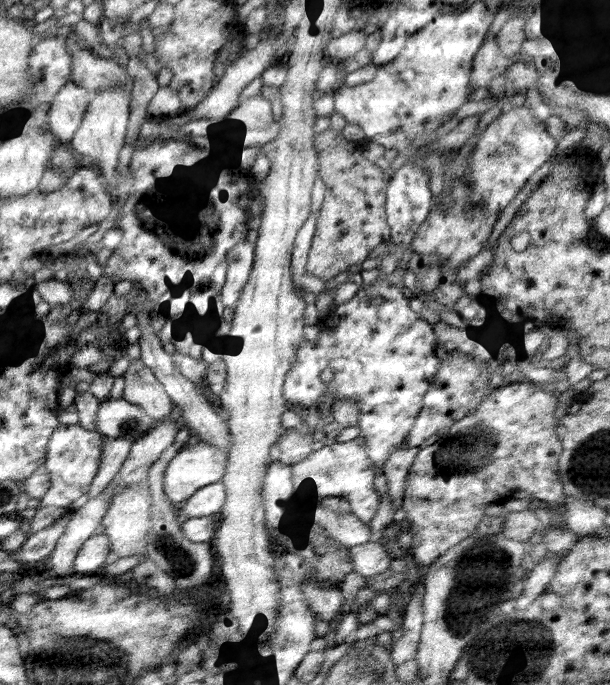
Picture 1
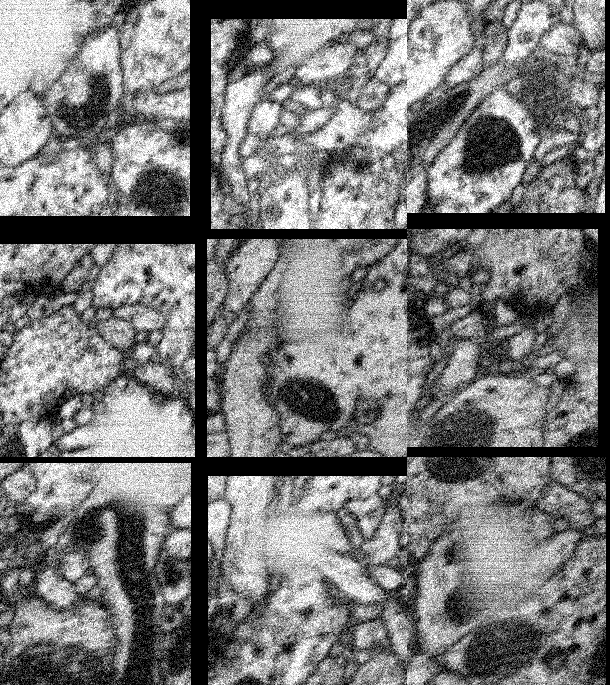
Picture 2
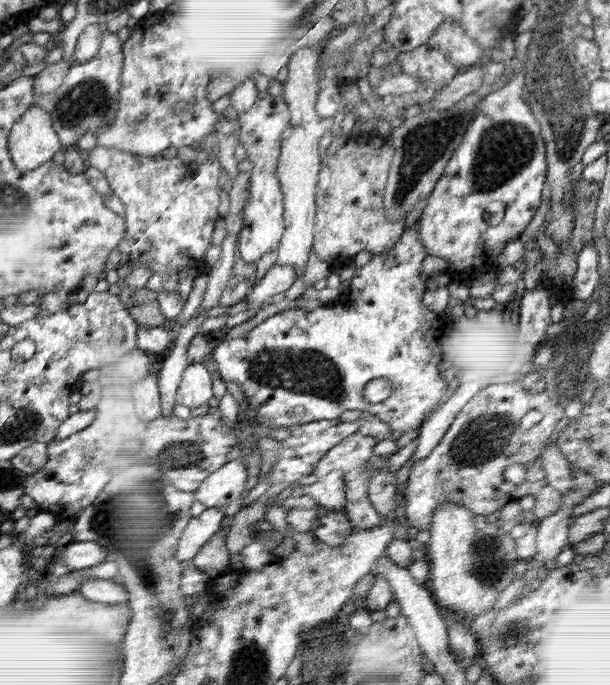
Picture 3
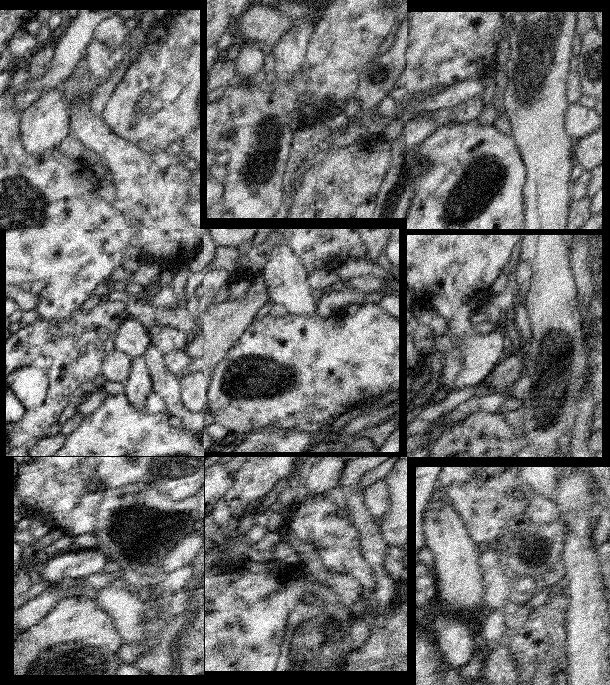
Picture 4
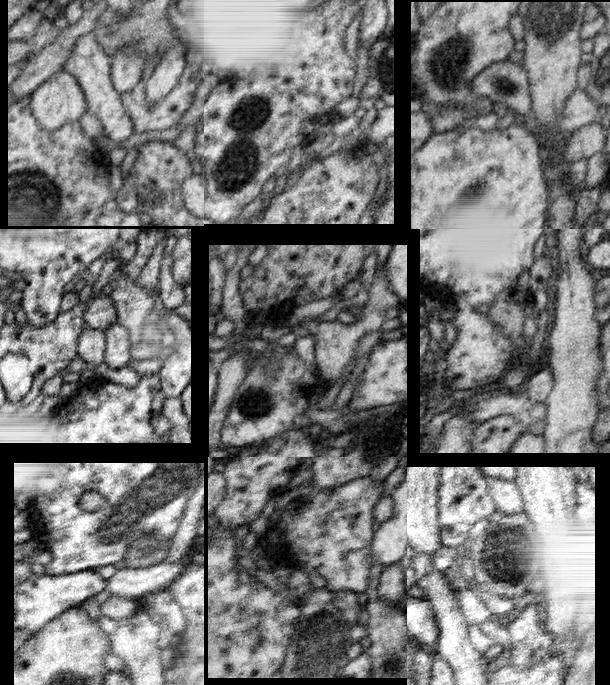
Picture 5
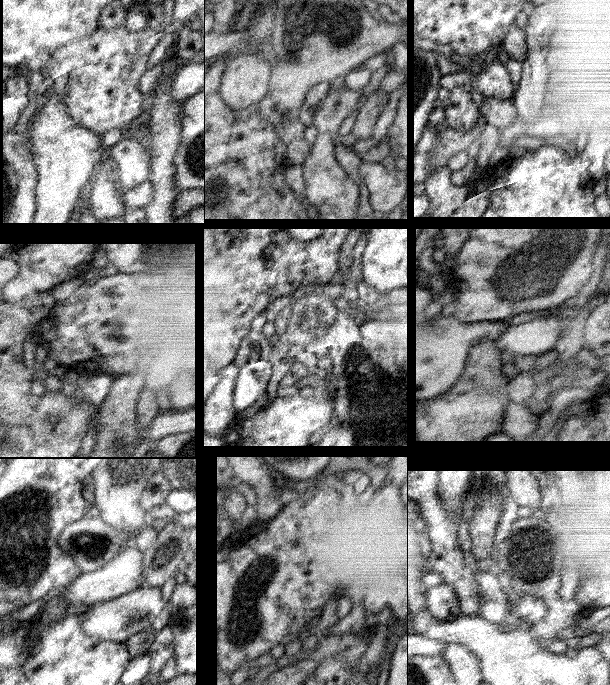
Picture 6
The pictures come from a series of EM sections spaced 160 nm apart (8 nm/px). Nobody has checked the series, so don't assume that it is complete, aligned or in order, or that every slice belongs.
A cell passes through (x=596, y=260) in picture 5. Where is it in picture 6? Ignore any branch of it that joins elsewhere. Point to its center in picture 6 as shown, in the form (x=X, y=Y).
(x=103, y=92)

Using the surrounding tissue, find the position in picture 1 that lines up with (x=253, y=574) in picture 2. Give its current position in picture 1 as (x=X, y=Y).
(x=249, y=555)

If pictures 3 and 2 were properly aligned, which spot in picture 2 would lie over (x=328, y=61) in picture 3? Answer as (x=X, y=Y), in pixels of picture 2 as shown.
(x=325, y=92)

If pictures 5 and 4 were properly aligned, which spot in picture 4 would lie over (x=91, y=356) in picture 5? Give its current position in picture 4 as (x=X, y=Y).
(x=109, y=370)

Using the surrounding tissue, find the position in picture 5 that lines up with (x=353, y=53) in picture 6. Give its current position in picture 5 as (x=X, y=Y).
(x=169, y=55)

